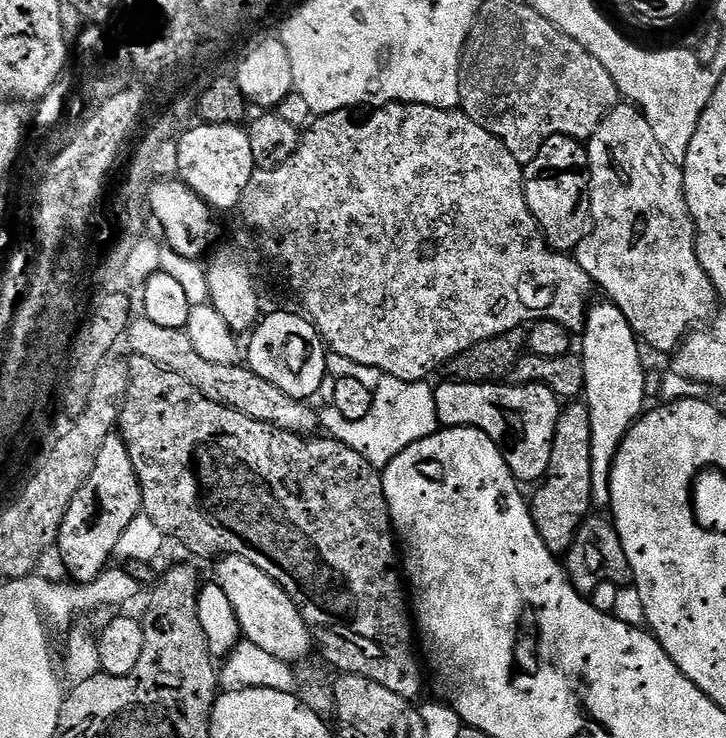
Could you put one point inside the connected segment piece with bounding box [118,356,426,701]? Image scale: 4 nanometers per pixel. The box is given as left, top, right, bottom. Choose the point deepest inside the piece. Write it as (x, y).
(313, 514)

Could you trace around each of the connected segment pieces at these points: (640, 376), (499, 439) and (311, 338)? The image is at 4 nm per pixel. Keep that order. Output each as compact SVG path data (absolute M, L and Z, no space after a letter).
M609 300L601 301L593 303L585 315L580 350L586 373L584 402L590 410L591 496L593 507L598 510L611 505L609 478L612 476L613 460L625 434L640 418L646 406L646 372L639 337L616 304Z
M436 384L436 409L444 428L481 428L500 448L517 481L543 481L548 474L554 442L554 426L560 417L561 401L541 384Z
M272 312L263 317L247 337L246 364L254 374L274 382L278 390L290 394L296 400L311 401L312 395L324 384L328 372L329 353L324 339L312 321L292 312Z

